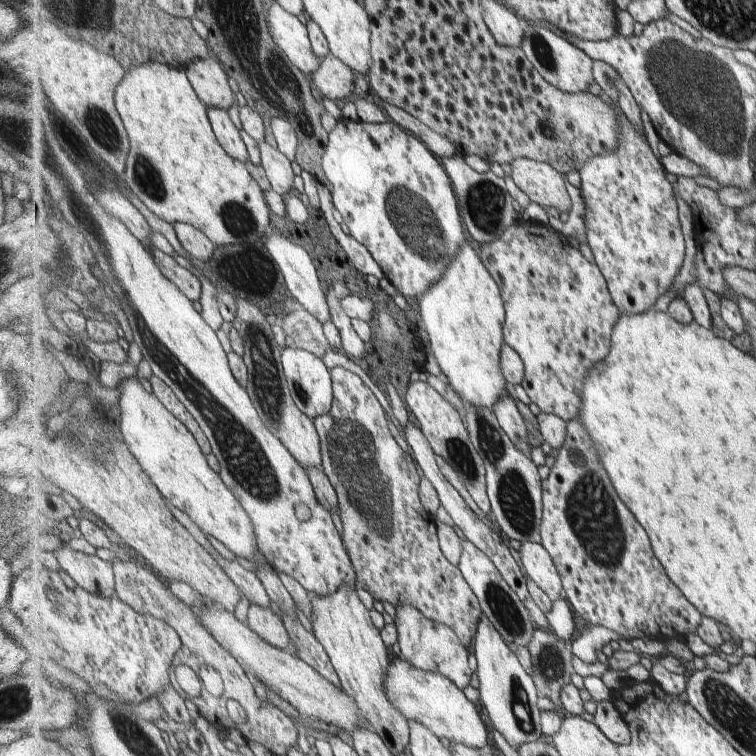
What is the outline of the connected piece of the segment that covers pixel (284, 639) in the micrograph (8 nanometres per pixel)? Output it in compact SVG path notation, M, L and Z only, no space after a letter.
M252 604L248 608L246 623L269 644L286 650L287 644L289 644L289 634L287 634L287 628L281 618L282 616L275 612L273 605L257 606Z

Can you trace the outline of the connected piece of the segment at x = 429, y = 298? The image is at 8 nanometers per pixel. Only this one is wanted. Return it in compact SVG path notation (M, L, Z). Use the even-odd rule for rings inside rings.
M469 242L463 244L463 250L459 250L459 254L455 256L455 262L451 262L451 266L447 268L447 274L443 274L443 278L435 282L435 286L431 286L431 290L427 290L427 294L423 294L418 301L424 329L430 339L431 354L438 360L451 388L459 395L463 403L469 402L495 412L493 408L497 400L503 394L509 394L509 396L512 394L509 392L512 385L507 382L501 368L501 348L506 343L506 303L497 279L490 270L487 270L482 257L475 252L475 248Z

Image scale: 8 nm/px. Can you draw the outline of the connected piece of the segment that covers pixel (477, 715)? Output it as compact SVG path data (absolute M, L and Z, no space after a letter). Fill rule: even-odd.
M400 656L392 657L386 678L386 691L393 706L406 714L409 722L421 722L439 738L479 750L492 744L490 732L481 718L480 705L473 704L465 692L446 675L415 668Z

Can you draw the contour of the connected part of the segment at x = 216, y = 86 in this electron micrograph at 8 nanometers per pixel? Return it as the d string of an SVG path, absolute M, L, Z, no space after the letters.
M195 58L195 62L186 68L186 73L199 98L209 108L215 106L227 110L236 103L235 93L229 86L230 75L217 62L217 58Z

